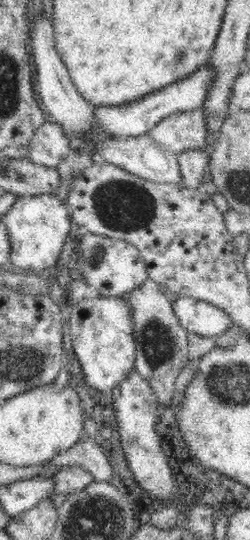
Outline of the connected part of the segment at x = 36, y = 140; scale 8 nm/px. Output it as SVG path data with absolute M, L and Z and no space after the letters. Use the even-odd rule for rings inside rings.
M48 118L31 137L26 160L57 168L71 152L70 139L63 127Z

